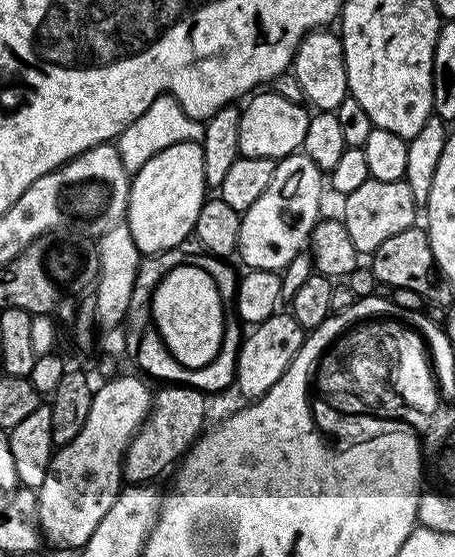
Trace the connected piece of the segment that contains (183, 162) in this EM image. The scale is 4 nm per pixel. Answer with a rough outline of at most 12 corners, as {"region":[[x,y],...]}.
{"region":[[199,143],[134,172],[125,220],[140,256],[182,248],[208,191]]}

